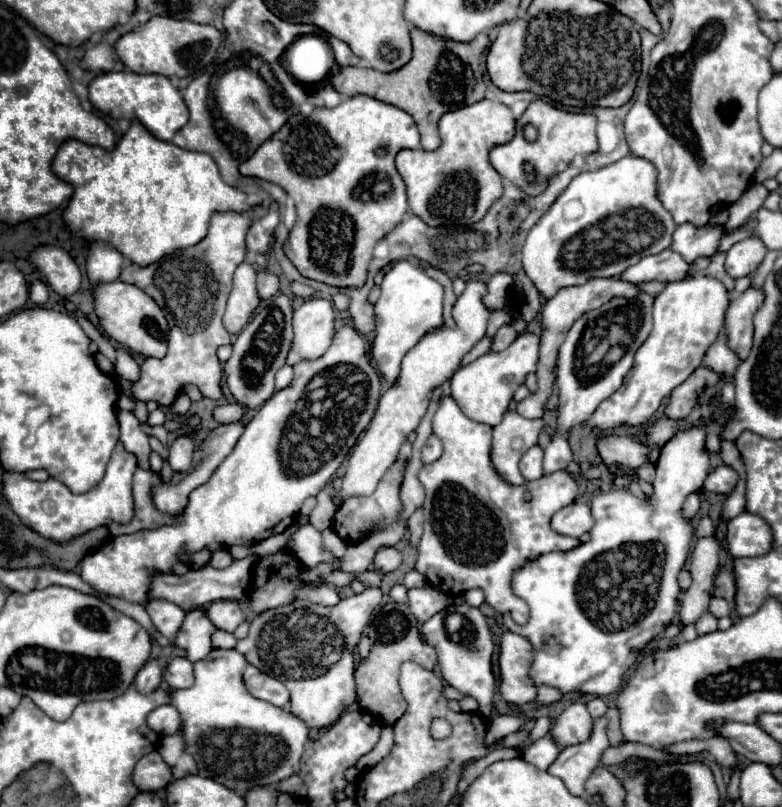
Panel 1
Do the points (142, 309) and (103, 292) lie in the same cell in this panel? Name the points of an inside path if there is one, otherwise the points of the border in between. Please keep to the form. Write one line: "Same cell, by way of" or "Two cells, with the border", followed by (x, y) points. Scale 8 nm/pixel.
Same cell, by way of (125, 303)

